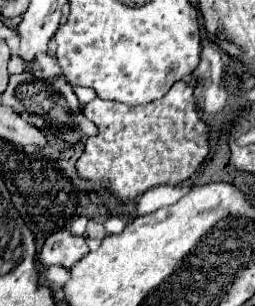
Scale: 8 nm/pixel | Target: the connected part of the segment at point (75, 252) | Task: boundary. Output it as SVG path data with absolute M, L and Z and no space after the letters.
M67 229L53 233L45 243L39 253L39 263L45 267L51 265L61 265L61 267L71 267L77 263L83 255L89 253L89 247L85 243L85 237L71 235Z

